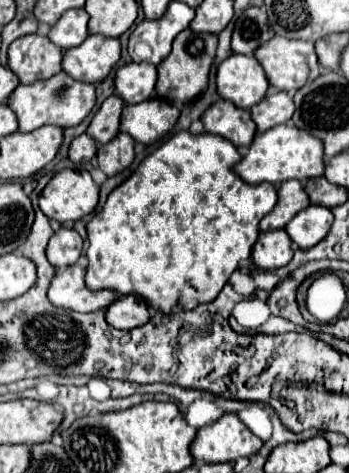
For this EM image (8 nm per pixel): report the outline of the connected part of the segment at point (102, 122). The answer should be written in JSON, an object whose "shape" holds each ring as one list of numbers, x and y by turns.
{"shape":[[110,95,100,111,94,115,86,133,98,143,110,143,120,131,120,115,124,109,124,101,118,95]]}

